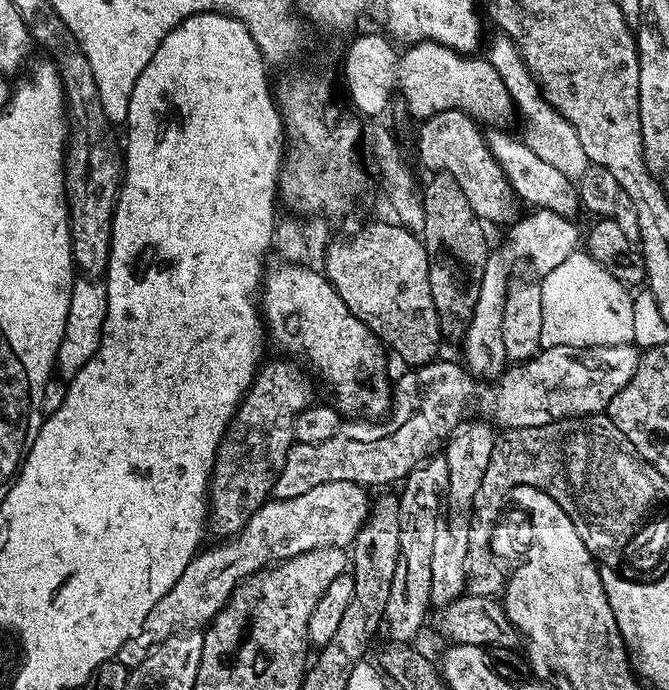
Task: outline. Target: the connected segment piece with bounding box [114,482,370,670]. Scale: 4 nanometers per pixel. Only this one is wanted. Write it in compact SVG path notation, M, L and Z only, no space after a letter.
M326 482L322 486L314 486L314 490L306 490L306 494L298 494L298 498L269 499L234 538L217 543L220 544L217 548L205 547L197 552L190 566L182 570L182 578L178 578L172 589L160 599L158 606L146 614L142 630L138 630L134 638L122 642L122 650L118 650L114 658L131 670L146 662L153 648L166 638L179 632L203 629L224 609L224 603L241 580L262 571L273 562L289 560L319 548L347 549L368 517L368 492L369 489L363 484Z

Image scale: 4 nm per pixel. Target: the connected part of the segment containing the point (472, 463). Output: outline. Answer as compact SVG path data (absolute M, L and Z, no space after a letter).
M471 418L465 419L456 425L442 452L448 467L446 508L447 511L448 508L452 511L452 520L445 519L434 534L434 559L430 561L430 582L432 583L432 602L436 606L449 604L452 600L465 595L464 583L468 584L470 580L470 572L466 568L466 550L470 539L470 533L468 533L470 513L478 486L482 486L482 474L486 474L486 466L490 466L490 454L494 450L497 437L497 433L492 432L493 425L488 424L483 424L480 420L471 420Z

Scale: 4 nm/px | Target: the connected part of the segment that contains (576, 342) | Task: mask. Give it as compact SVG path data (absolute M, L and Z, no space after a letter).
M587 251L572 252L565 261L541 277L539 285L542 290L540 344L543 349L554 346L584 349L633 343L633 295L627 285L614 278L600 263L594 262Z

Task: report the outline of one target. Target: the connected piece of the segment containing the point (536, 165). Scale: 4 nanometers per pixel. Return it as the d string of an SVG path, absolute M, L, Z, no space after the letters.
M492 126L485 131L485 140L488 149L494 154L503 173L506 174L508 184L511 186L517 199L522 198L528 202L529 207L552 210L563 217L573 219L579 213L580 196L579 187L560 170L546 162L543 155L529 143L514 140L513 136L504 132L503 127Z

